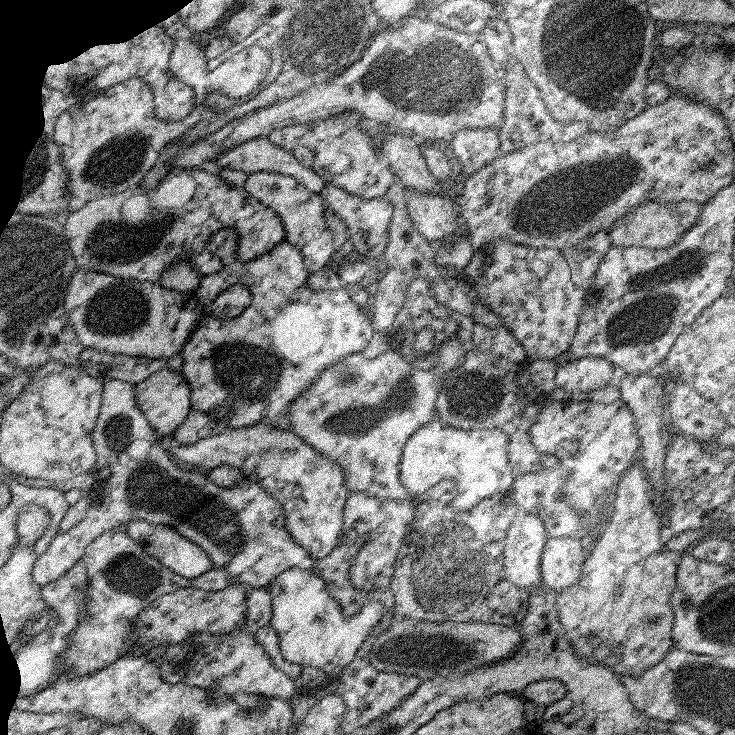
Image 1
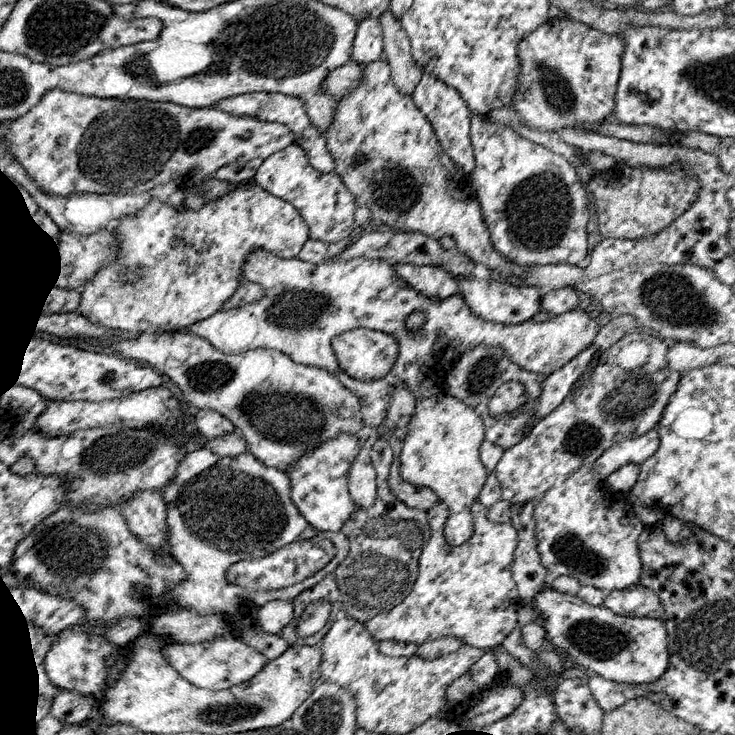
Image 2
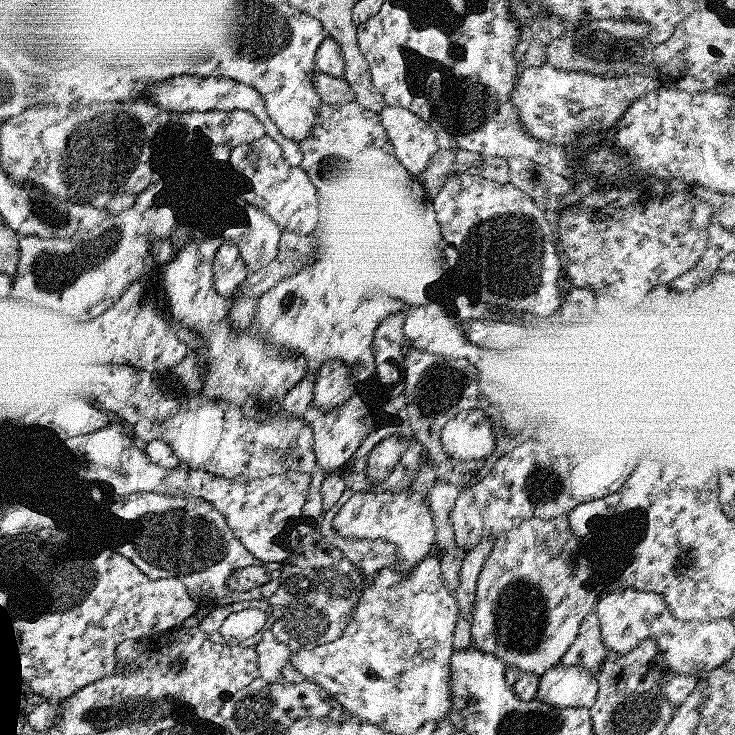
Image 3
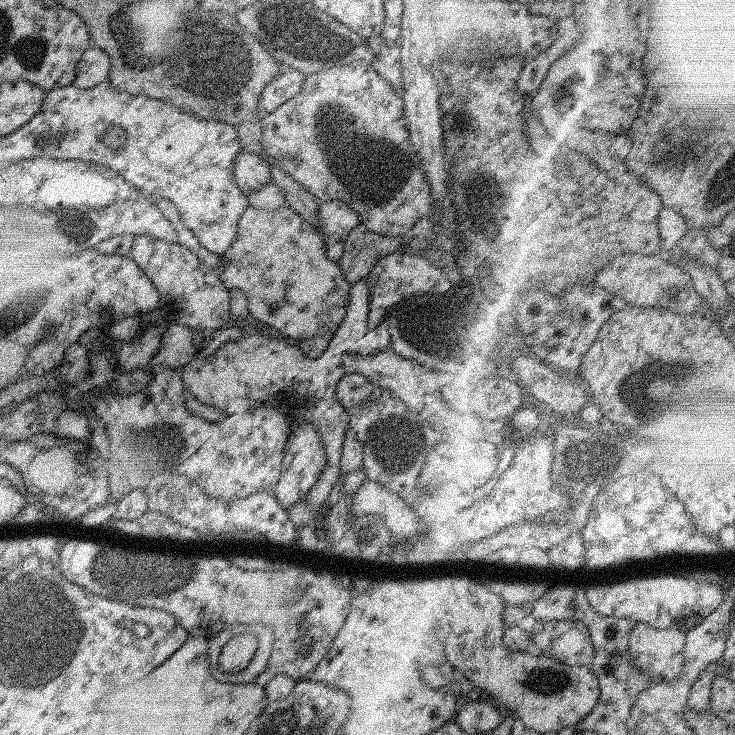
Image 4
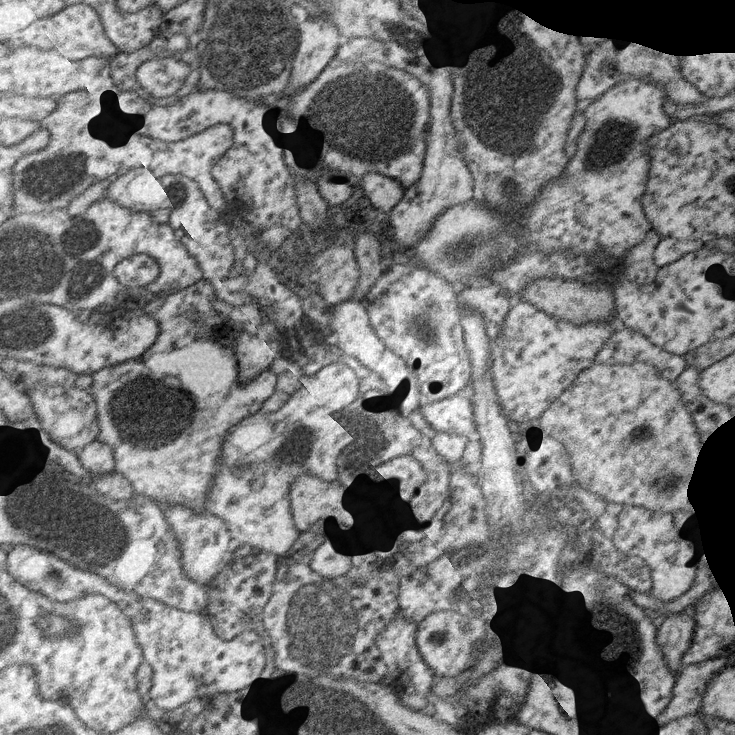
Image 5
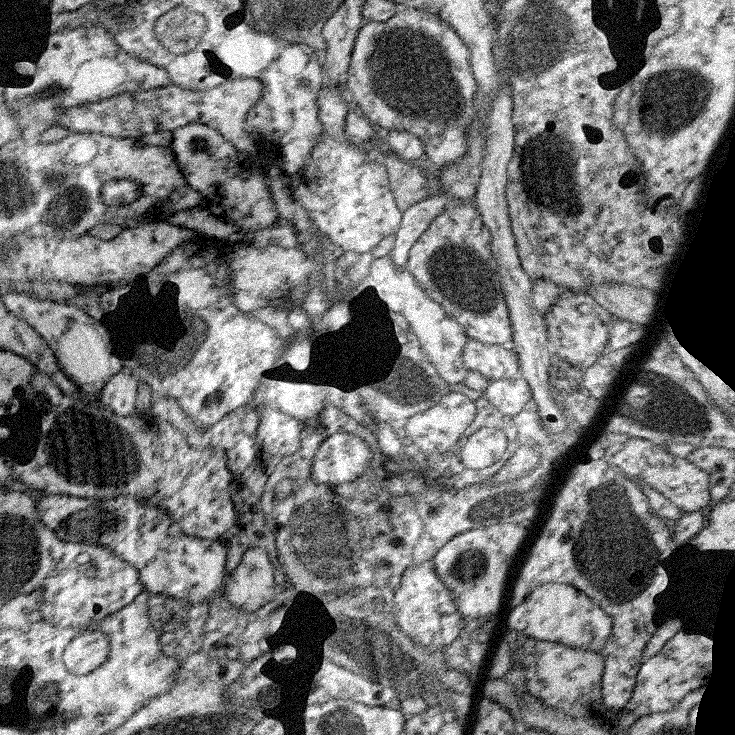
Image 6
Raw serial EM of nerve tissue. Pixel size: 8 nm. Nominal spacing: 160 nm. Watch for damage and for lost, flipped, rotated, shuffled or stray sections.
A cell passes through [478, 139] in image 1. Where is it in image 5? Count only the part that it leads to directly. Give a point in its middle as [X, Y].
[382, 192]

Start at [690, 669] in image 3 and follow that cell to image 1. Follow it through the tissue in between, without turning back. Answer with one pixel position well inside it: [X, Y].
[717, 612]

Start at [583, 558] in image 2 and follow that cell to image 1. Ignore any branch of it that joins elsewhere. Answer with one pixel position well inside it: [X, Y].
[560, 565]

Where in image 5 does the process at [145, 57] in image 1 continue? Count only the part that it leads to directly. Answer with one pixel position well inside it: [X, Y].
[73, 34]

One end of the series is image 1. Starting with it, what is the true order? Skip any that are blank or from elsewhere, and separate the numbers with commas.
1, 5, 6, 4, 3, 2

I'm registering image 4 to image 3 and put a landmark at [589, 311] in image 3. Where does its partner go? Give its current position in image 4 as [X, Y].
[537, 329]

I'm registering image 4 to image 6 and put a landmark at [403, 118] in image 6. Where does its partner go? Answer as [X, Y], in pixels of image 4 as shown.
[337, 185]

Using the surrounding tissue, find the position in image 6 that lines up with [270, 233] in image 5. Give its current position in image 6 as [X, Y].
[310, 183]

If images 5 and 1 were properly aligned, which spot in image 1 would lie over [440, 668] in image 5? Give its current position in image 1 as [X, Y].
[570, 595]

